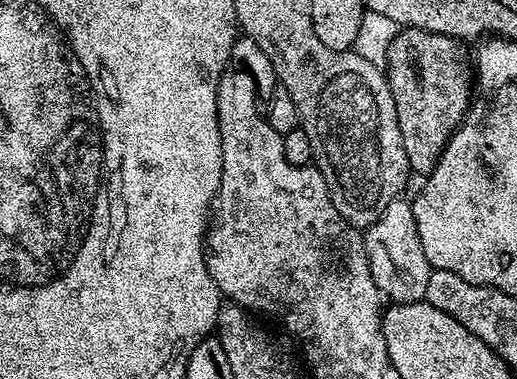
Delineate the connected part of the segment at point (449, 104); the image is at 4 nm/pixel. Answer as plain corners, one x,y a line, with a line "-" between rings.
413,26
400,28
389,46
386,77
398,112
402,148
406,148
408,168
413,175
432,173
450,136
470,109
474,70
463,62
464,50
460,46
463,45
450,36
431,34

